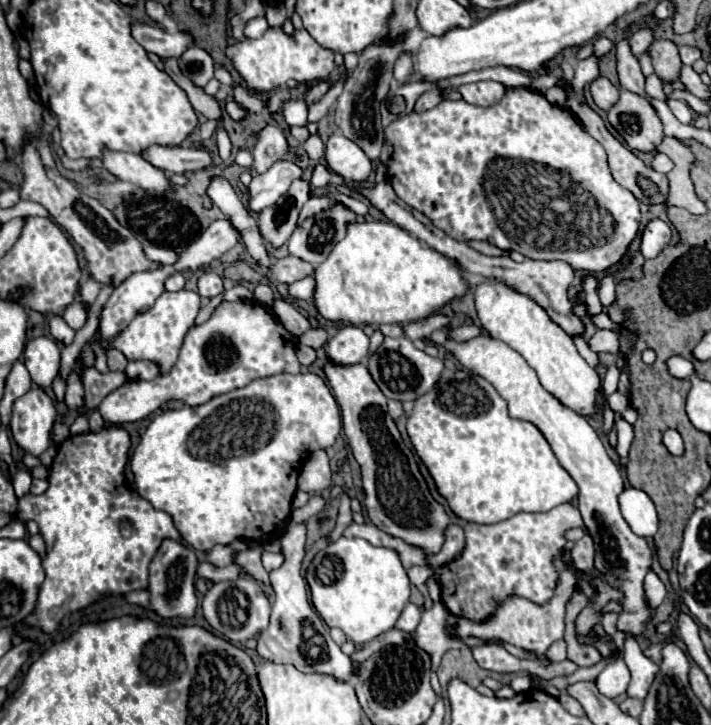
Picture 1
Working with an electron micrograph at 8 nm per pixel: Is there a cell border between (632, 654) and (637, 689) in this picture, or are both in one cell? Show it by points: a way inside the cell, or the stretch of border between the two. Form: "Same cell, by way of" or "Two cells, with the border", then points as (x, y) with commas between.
Same cell, by way of (642, 672)

